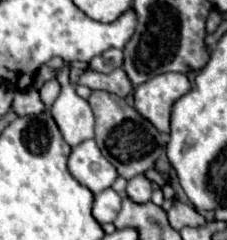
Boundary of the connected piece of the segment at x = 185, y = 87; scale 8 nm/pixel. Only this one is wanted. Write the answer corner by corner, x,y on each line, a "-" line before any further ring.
159,74
157,78
151,78
135,88
135,110
153,122
157,130
169,132
171,106
189,90
191,84
185,74

